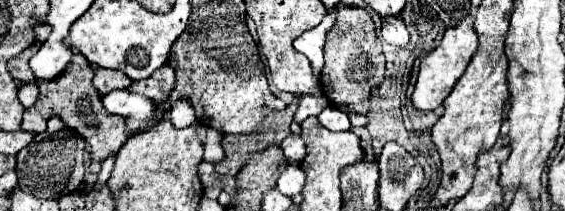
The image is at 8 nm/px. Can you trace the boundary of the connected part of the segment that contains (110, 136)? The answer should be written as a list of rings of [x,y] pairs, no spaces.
[[[77,53],[73,57],[71,69],[67,69],[63,77],[57,77],[55,81],[37,81],[37,87],[39,87],[39,97],[35,105],[25,109],[23,113],[23,123],[21,123],[23,131],[41,133],[45,131],[49,117],[53,115],[63,117],[63,123],[75,129],[85,139],[85,143],[91,147],[91,161],[99,161],[99,163],[103,163],[109,155],[117,153],[129,139],[127,119],[119,115],[111,115],[103,109],[101,97],[93,87],[93,69],[89,67],[83,55]]]

